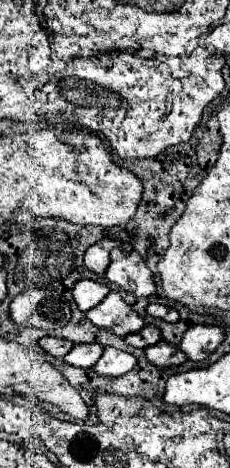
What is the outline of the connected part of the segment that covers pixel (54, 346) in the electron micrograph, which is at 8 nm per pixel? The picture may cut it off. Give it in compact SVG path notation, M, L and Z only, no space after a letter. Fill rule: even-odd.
M41 337L39 347L53 357L65 357L71 351L73 343L67 339L59 339L59 337Z

